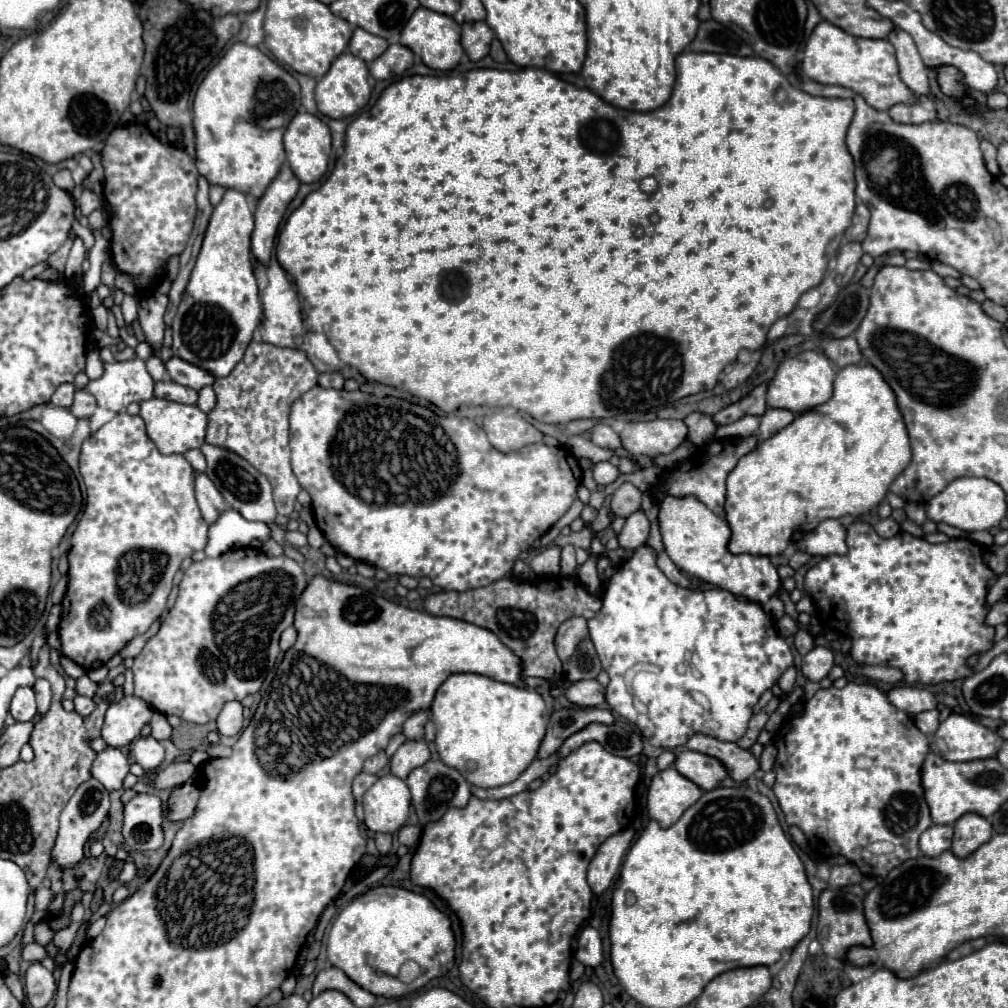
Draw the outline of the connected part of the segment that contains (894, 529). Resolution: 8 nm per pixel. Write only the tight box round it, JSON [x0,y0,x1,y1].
[874,519,900,539]

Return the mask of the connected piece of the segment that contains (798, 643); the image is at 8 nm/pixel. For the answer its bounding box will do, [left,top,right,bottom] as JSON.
[794,629,814,655]

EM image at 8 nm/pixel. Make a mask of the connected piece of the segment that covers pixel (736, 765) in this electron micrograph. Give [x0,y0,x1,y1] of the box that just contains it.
[684,733,758,781]

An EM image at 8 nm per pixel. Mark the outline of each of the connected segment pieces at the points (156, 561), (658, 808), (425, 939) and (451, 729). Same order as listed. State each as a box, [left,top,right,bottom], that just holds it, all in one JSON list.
[[58,413,208,671],[648,767,702,827],[324,885,456,999],[430,673,550,787]]

